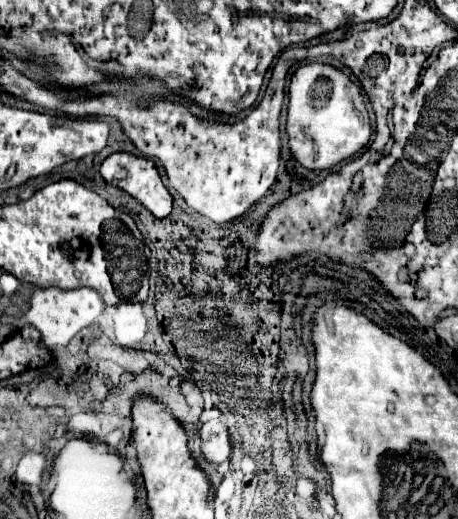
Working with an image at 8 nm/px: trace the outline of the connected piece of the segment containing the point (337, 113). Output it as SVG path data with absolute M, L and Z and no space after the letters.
M301 65L289 85L287 133L293 157L307 169L329 169L355 155L371 139L371 119L361 87L333 65Z

